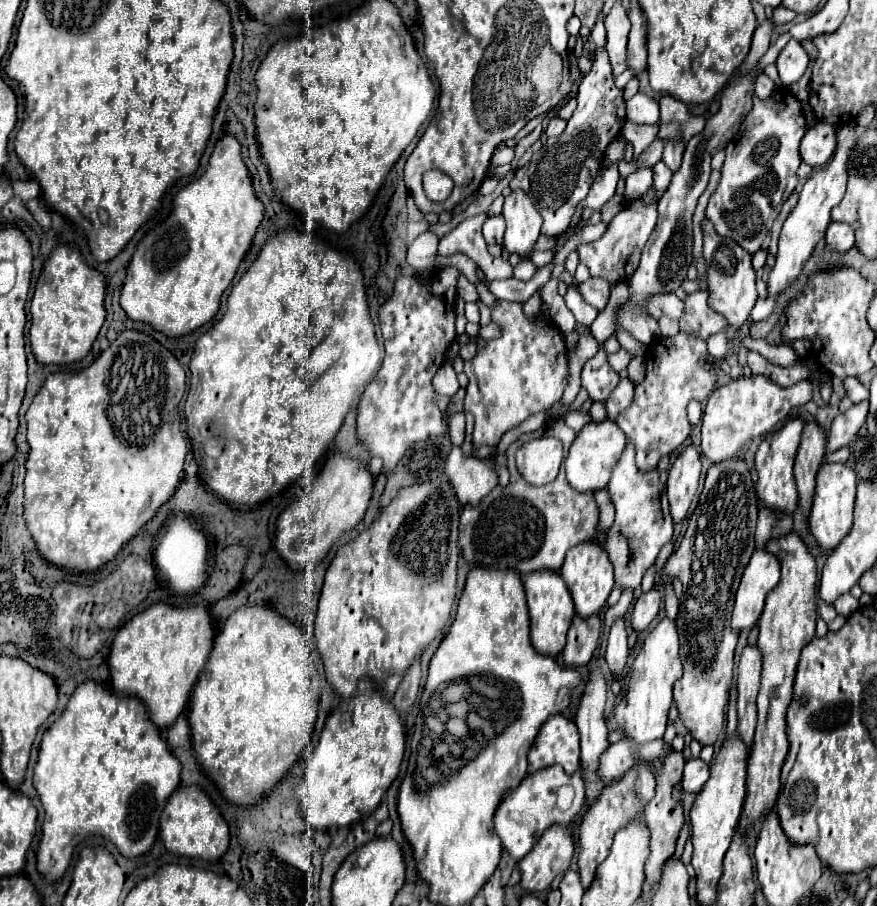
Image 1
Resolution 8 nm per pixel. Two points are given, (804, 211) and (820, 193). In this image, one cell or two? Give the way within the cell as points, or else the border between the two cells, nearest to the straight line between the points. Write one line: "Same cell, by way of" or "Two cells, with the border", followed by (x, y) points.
Same cell, by way of (814, 204)

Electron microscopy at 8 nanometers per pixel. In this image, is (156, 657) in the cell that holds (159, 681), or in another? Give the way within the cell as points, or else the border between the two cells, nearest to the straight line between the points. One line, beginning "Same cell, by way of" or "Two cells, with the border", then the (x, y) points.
Same cell, by way of (158, 669)

